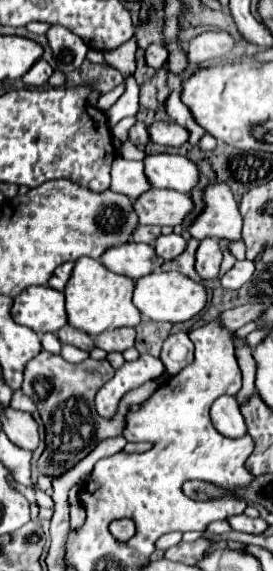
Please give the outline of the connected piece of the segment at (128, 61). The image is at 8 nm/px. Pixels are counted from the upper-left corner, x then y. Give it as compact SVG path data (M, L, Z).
M130 39L124 45L120 45L114 51L106 51L104 59L110 67L116 67L118 71L124 73L124 77L128 77L130 73L134 73L136 69L136 61L134 61L134 53L136 53L136 41Z

